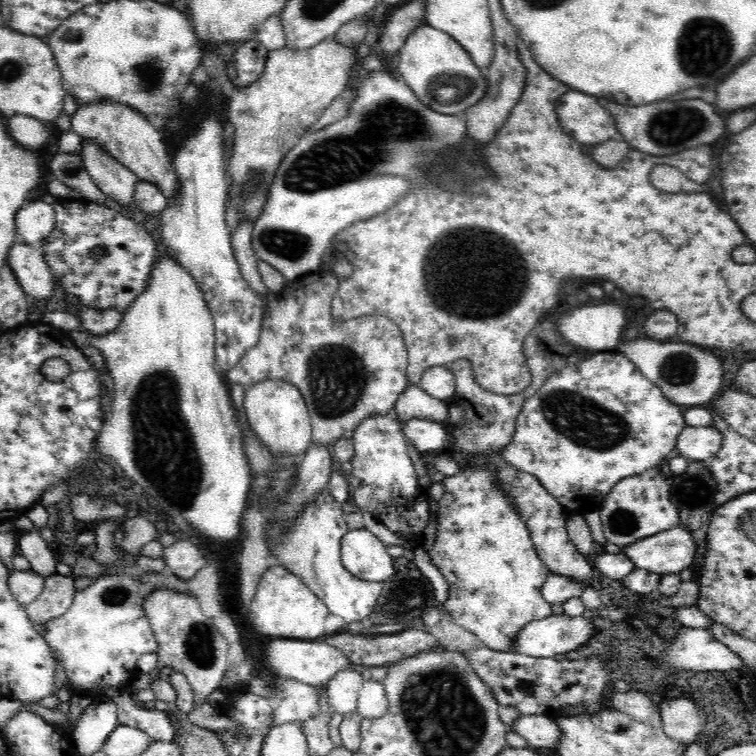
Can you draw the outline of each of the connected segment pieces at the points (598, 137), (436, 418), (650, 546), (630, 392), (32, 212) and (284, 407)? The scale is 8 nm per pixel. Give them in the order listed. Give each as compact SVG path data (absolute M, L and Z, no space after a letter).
M566 92L557 98L555 111L557 119L560 120L562 128L568 132L568 136L581 144L597 145L608 138L619 138L619 136L614 136L618 132L614 118L610 116L608 110L604 110L598 104L598 98L594 98L594 96L586 96L582 92Z
M418 384L409 385L395 404L398 420L403 422L419 418L445 424L448 420L448 402L431 396L420 389Z
M678 525L636 540L621 550L632 559L635 568L658 573L661 576L679 573L693 563L697 544L692 534L690 529Z
M597 352L590 358L578 361L574 364L569 364L561 370L554 372L546 383L538 392L534 393L523 404L522 410L518 413L518 418L515 424L515 431L512 440L505 450L502 450L501 458L514 468L517 468L522 473L528 473L539 480L539 483L563 506L567 513L581 514L588 510L598 509L605 496L624 478L646 472L652 467L656 467L662 461L666 461L668 454L672 453L677 446L677 438L682 429L686 426L683 418L683 408L680 405L674 404L664 396L662 390L647 380L639 368L630 362L630 359L620 352Z
M44 201L23 206L15 216L17 233L22 235L26 244L33 246L40 245L44 238L48 238L48 234L54 228L54 222L53 205Z
M263 380L245 390L243 406L250 428L272 455L295 457L306 454L312 444L313 426L305 398L296 386L281 380Z

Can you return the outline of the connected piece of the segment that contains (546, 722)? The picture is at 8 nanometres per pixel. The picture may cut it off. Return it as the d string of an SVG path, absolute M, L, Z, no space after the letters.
M520 715L520 718L507 727L517 732L527 740L527 746L534 748L552 748L560 740L560 725L555 722L555 716Z

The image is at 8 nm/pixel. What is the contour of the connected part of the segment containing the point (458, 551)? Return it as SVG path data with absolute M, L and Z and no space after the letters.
M480 466L461 470L443 480L445 492L436 512L437 537L430 548L429 557L446 579L450 589L447 601L441 607L463 629L473 632L488 648L498 652L514 652L516 634L533 620L551 615L552 605L544 600L541 587L550 574L538 556L530 532L519 512L503 492L495 468Z

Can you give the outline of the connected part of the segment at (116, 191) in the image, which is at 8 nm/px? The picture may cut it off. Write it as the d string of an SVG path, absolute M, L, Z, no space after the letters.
M90 139L82 140L79 154L88 174L106 197L130 210L137 210L133 192L138 178L132 170Z

